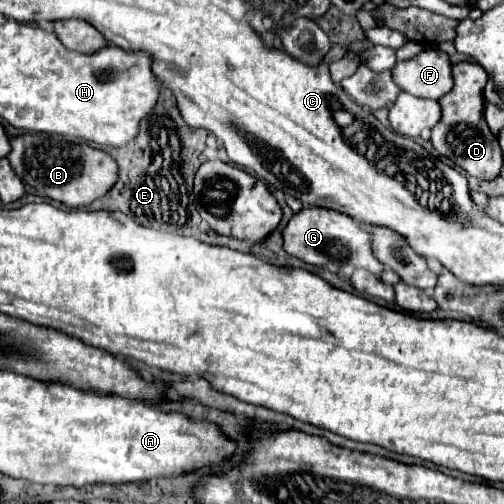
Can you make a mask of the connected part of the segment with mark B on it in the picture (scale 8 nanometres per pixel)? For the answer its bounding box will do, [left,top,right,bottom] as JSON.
[8,133,118,207]

